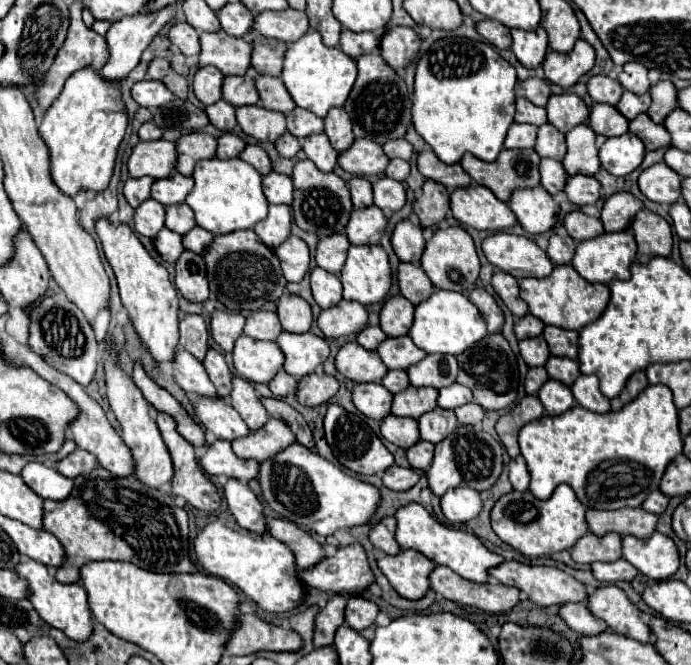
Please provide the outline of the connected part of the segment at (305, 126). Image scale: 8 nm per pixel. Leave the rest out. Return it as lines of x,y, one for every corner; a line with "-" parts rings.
295,108
289,114
285,114
285,118
287,118
287,132
291,132
297,138
307,138
309,134
323,132
323,120
317,118
315,114
309,114
309,110

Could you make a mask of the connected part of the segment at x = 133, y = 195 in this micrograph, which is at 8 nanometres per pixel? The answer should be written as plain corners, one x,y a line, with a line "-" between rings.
143,176
143,178
129,178
125,182
125,188
123,188
123,194
127,198
127,202
137,208
141,202
145,202
151,194
151,184
153,184
153,178
151,176

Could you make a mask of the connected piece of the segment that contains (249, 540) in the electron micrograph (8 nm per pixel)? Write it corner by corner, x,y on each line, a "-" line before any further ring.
215,520
199,530
195,556
207,574
223,578
227,584
243,590
265,612
287,612
303,600
303,586
297,578
293,552
267,532
253,534
234,520

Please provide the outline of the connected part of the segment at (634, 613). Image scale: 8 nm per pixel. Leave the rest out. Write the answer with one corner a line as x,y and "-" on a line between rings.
609,584
595,588
595,592
587,596
587,608
613,632
635,638
639,642
649,642
647,624
619,586

